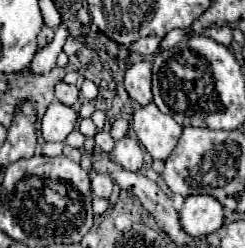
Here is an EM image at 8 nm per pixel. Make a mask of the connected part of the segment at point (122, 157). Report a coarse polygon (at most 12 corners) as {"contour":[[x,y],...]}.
{"contour":[[133,137],[115,141],[111,157],[127,171],[143,165],[141,145]]}

